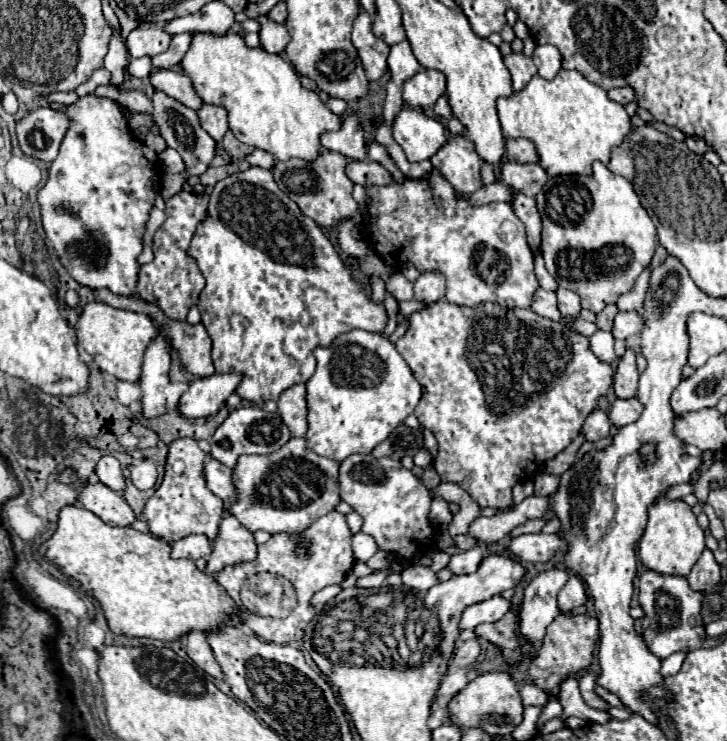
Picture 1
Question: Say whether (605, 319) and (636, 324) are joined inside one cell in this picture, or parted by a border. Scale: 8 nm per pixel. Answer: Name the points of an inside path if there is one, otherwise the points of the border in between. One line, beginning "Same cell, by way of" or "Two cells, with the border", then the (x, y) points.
Two cells, with the border (611, 332), (612, 328), (614, 327), (614, 320), (616, 314), (619, 311)

